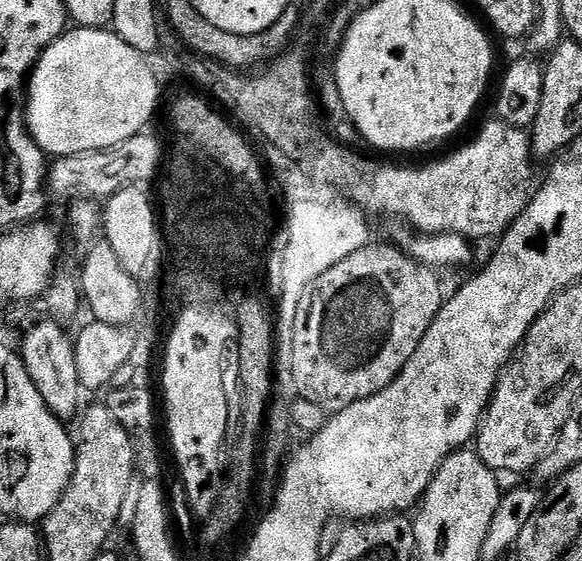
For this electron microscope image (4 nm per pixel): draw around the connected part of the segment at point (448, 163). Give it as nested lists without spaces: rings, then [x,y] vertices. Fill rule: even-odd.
[[[491,121],[463,151],[458,151],[455,155],[450,155],[447,159],[442,159],[439,163],[434,163],[431,167],[418,167],[413,171],[412,168],[406,167],[401,171],[398,167],[386,167],[383,171],[378,171],[374,175],[374,180],[370,183],[370,195],[374,198],[374,203],[386,215],[403,215],[407,219],[409,226],[415,232],[432,234],[456,234],[462,235],[463,238],[469,241],[475,239],[490,239],[500,237],[509,229],[509,227],[526,212],[526,207],[529,205],[532,198],[532,192],[535,190],[536,183],[530,180],[530,159],[532,160],[532,148],[530,146],[530,136],[521,127],[509,127],[506,123]]]

